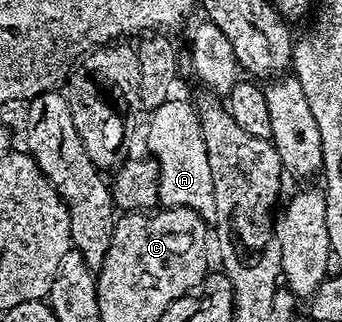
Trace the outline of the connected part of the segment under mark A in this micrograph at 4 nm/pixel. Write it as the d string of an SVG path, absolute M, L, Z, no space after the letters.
M172 97L157 105L150 112L151 120L147 123L147 147L150 158L159 164L159 203L163 207L188 207L202 217L214 216L213 173L209 173L209 153L199 124L199 113L190 102Z

